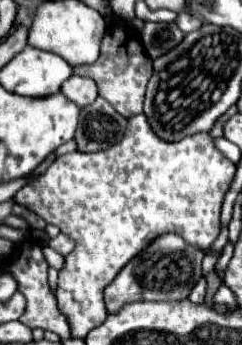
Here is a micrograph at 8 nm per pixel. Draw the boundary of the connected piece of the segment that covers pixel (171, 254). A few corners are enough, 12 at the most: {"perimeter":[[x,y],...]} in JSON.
{"perimeter":[[162,234],[104,292],[108,314],[188,298],[204,252]]}

